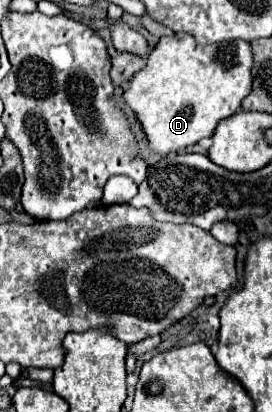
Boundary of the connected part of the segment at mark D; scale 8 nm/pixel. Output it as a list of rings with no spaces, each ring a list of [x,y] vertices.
[[[184,33],[162,37],[148,55],[146,67],[124,89],[124,101],[144,129],[148,151],[166,157],[178,149],[196,145],[204,137],[212,137],[218,121],[234,115],[242,99],[252,91],[250,67],[252,51],[246,41],[200,47],[192,37],[184,37]]]

